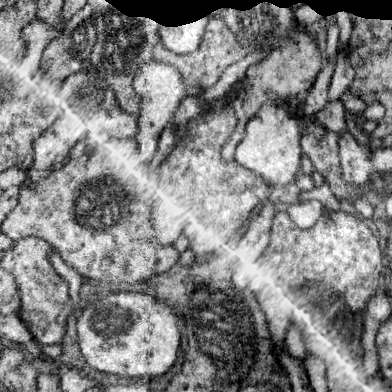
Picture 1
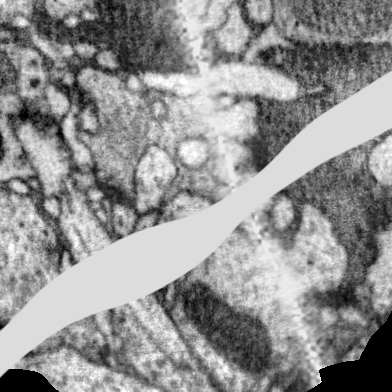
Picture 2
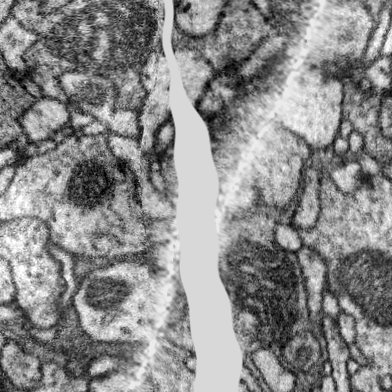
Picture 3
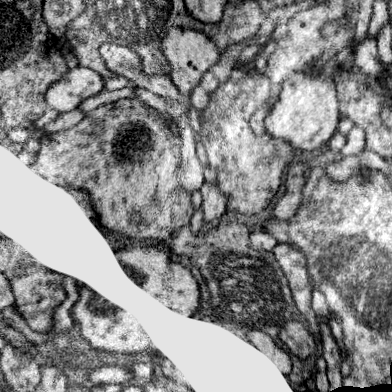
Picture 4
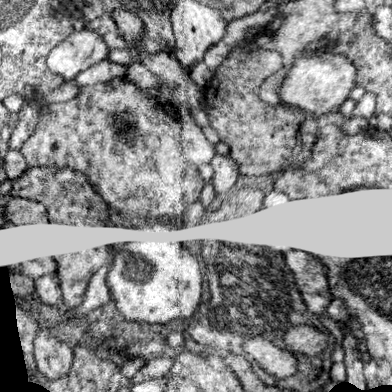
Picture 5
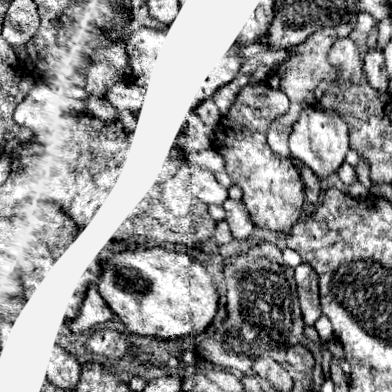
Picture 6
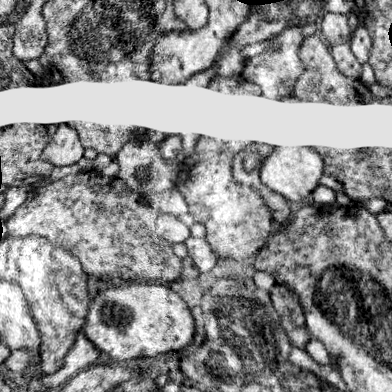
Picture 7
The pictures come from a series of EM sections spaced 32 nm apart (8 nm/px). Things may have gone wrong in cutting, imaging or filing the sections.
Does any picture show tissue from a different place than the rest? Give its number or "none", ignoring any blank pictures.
2

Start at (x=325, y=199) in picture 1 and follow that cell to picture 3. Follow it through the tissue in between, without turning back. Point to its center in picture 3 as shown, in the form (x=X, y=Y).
(x=368, y=166)

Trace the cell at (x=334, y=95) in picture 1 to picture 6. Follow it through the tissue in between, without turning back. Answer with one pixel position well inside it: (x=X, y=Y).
(x=387, y=27)

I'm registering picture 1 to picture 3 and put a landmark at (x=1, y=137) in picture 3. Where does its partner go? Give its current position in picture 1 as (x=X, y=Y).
(x=8, y=156)

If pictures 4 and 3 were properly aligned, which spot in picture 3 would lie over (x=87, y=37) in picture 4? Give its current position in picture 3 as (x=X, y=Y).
(x=45, y=68)

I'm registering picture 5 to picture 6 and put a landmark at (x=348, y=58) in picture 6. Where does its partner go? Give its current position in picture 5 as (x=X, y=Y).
(x=357, y=9)

